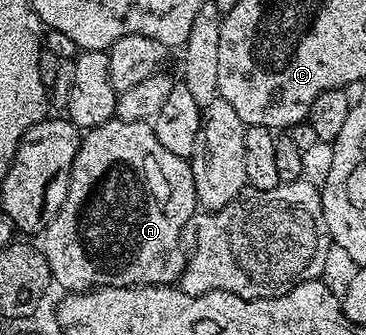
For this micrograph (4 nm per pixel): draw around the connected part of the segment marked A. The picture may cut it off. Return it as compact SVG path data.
M117 118L104 122L100 126L89 129L82 136L82 144L78 147L76 158L72 162L72 174L68 182L68 198L64 198L64 206L52 218L52 222L40 236L40 247L50 267L50 274L55 285L58 284L67 293L89 292L92 288L134 288L137 284L173 285L181 281L182 272L186 269L186 249L182 247L182 231L198 208L196 198L196 182L192 180L192 170L187 157L172 154L172 150L164 150L160 146L160 138L156 138L153 127L147 121L128 122Z

